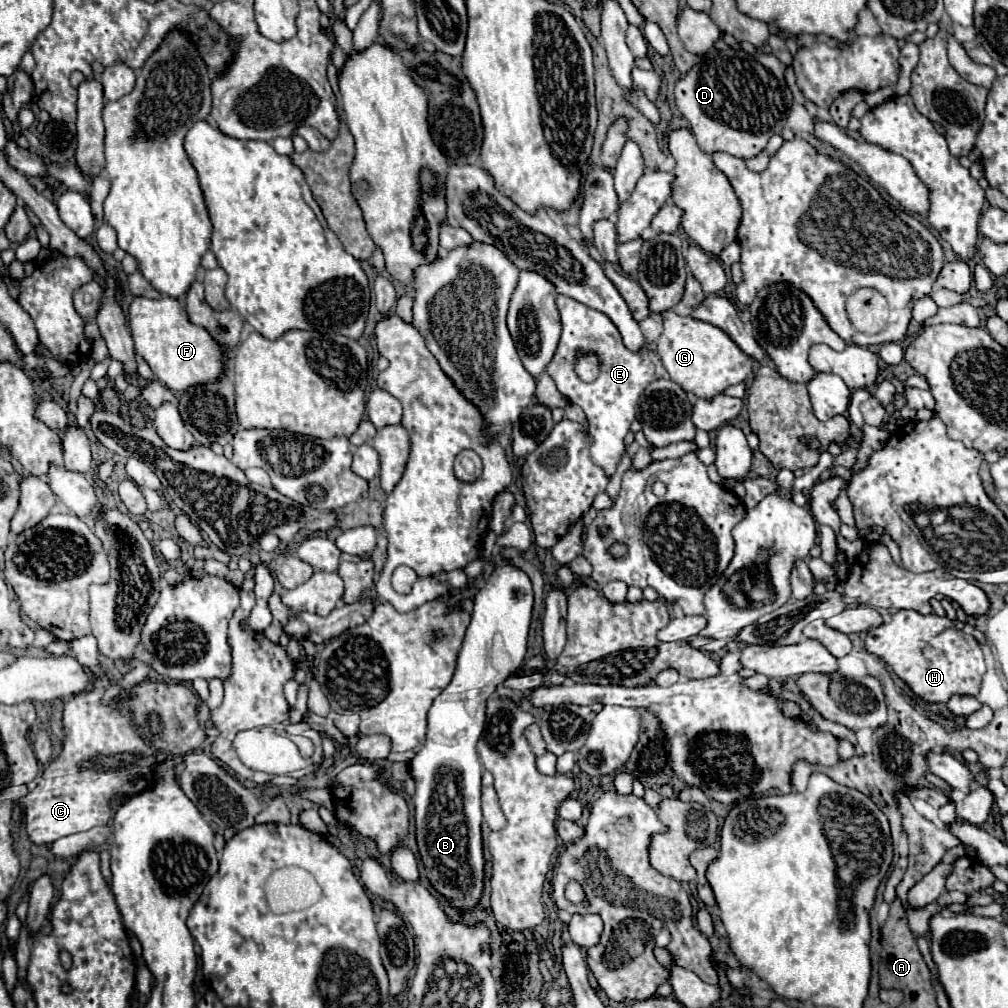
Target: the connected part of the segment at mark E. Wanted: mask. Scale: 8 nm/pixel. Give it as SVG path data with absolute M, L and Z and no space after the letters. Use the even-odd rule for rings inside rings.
M557 294L557 310L561 316L561 340L553 360L547 366L547 374L555 380L559 392L573 404L581 406L587 414L588 434L591 438L591 460L601 466L611 478L617 470L621 454L625 452L623 438L635 420L637 400L643 390L657 380L655 364L649 358L649 350L633 352L623 344L623 338L615 324L599 310L593 310L573 298ZM575 352L591 352L599 358L599 376L593 382L581 382L575 374Z

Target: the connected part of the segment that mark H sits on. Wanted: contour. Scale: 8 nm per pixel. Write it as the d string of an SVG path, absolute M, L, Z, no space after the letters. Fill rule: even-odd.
M899 610L891 622L871 628L865 638L867 652L879 656L925 702L947 702L955 694L977 696L985 674L985 658L979 642L955 628L955 622L937 614L923 616L915 610Z

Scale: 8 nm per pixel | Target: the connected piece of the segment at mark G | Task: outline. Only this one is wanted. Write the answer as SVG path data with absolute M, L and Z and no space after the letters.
M673 310L663 312L663 326L665 330L657 342L657 354L663 362L663 368L669 372L669 378L677 382L685 392L709 400L749 376L753 360L743 354L741 348L717 326L697 318L677 316Z

